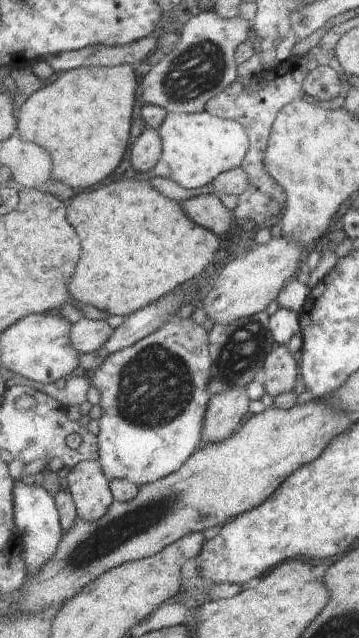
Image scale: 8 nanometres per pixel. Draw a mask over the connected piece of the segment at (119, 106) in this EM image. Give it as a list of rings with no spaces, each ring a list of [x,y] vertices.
[[[121,64],[120,66],[91,66],[84,68],[77,68],[62,72],[57,81],[54,81],[47,86],[44,85],[40,90],[34,92],[21,106],[19,116],[17,117],[19,128],[18,135],[23,141],[33,142],[40,145],[44,150],[50,153],[50,156],[54,161],[54,168],[52,171],[52,178],[55,181],[64,183],[64,185],[70,188],[82,188],[92,187],[92,185],[98,185],[102,183],[104,179],[108,179],[116,169],[118,165],[122,163],[126,151],[128,151],[128,143],[130,143],[130,129],[132,129],[132,115],[134,115],[134,109],[136,109],[136,95],[138,92],[138,77],[136,77],[136,71],[134,71],[135,65]]]

